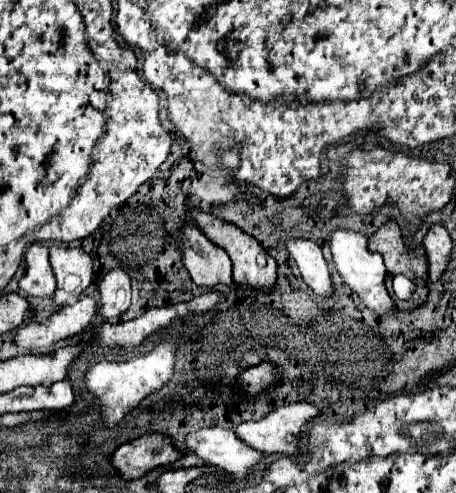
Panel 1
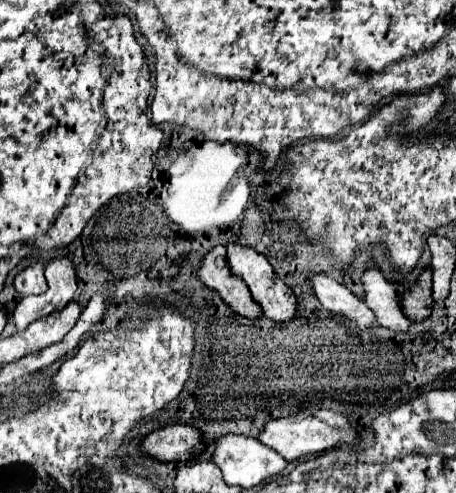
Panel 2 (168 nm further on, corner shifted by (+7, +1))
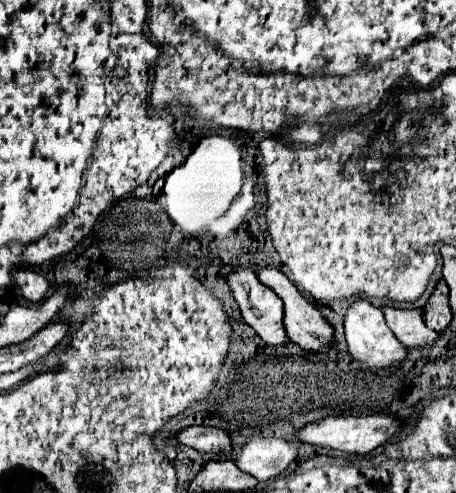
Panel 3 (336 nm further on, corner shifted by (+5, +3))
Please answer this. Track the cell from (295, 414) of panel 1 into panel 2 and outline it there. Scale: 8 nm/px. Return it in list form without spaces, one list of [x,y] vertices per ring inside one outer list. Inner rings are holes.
[[[313,410],[311,414],[305,414],[305,416],[295,414],[287,418],[271,418],[265,424],[263,432],[257,436],[257,440],[277,450],[277,454],[281,454],[287,462],[293,462],[301,456],[311,456],[311,454],[319,454],[323,450],[335,448],[341,442],[355,444],[357,430],[349,426],[349,420],[345,414],[339,414],[333,410]]]

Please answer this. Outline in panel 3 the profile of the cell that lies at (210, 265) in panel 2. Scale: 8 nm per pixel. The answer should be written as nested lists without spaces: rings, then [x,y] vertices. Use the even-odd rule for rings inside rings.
[[[251,268],[237,270],[237,272],[229,274],[227,282],[229,282],[233,296],[241,308],[243,320],[261,336],[261,340],[265,340],[265,344],[269,344],[269,346],[287,346],[289,338],[283,328],[283,300],[271,288],[263,286]]]

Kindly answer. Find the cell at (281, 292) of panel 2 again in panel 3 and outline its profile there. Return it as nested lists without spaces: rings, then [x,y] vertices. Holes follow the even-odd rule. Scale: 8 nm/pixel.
[[[263,268],[257,272],[257,276],[259,276],[259,280],[263,280],[263,284],[267,284],[285,302],[285,328],[287,328],[287,336],[295,344],[299,344],[305,352],[311,352],[311,354],[319,354],[329,344],[333,344],[333,336],[335,336],[333,326],[321,316],[321,312],[311,302],[307,302],[301,296],[297,286],[283,272],[279,272],[277,268]]]

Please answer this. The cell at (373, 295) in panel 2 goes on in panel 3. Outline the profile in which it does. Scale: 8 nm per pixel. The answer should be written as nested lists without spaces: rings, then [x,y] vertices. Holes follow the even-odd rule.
[[[383,308],[387,326],[407,348],[433,346],[439,340],[439,332],[433,332],[423,322],[423,310],[399,310]]]

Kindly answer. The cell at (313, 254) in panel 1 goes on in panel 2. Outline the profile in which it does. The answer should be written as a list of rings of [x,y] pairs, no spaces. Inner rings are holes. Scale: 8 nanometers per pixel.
[[[315,274],[311,280],[311,288],[327,310],[345,314],[349,320],[355,320],[359,328],[371,328],[375,324],[375,314],[367,308],[367,304],[351,294],[335,278],[327,274]]]

